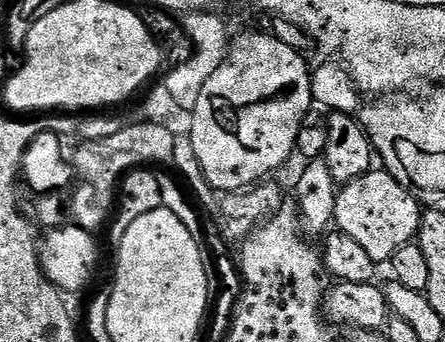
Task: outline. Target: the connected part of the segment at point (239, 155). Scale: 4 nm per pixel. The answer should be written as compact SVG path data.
M250 32L235 44L233 41L226 59L204 82L192 110L194 121L189 137L211 186L222 194L240 192L273 177L270 175L284 167L286 159L293 154L298 131L310 112L310 104L314 103L311 65L306 65L305 58L292 45L262 32Z

